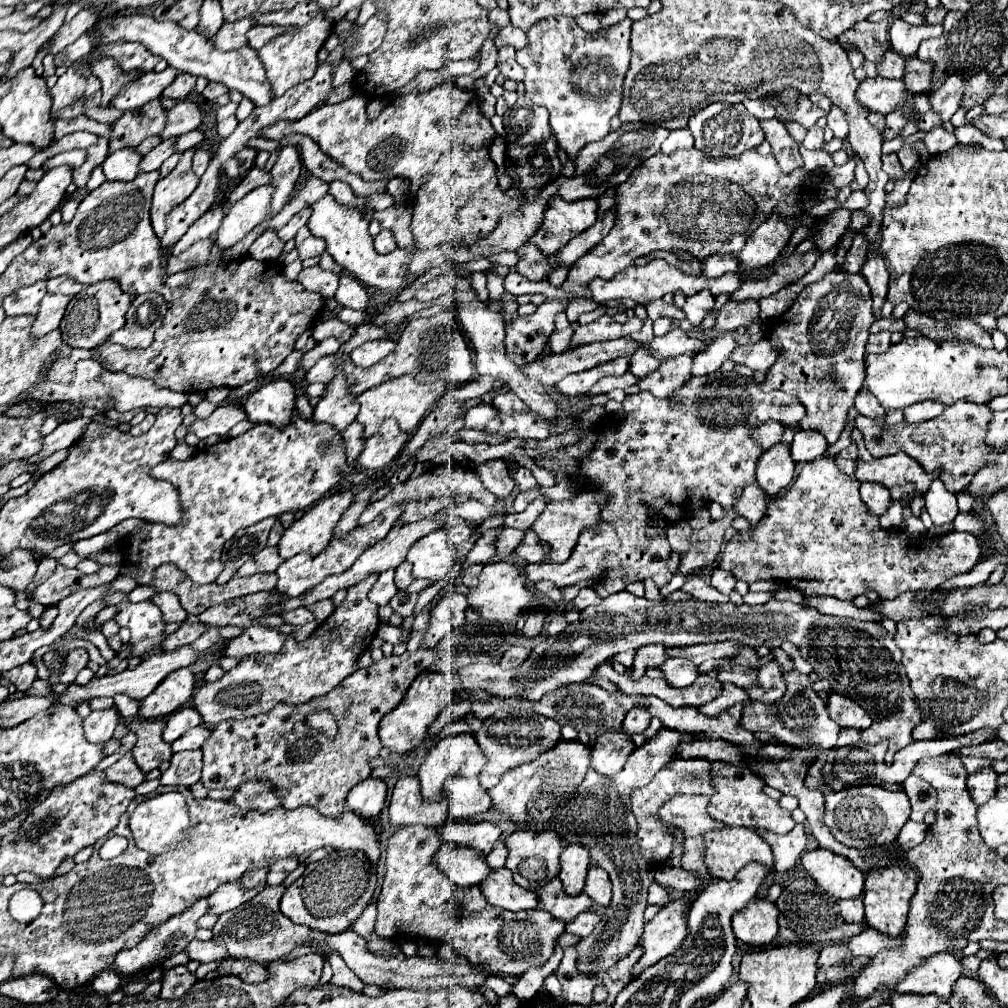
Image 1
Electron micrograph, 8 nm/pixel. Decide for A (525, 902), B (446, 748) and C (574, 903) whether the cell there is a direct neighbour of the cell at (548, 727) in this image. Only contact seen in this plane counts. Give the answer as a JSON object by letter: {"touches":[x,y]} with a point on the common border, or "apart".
{"A":"apart","B":{"touches":[483,754]},"C":"apart"}

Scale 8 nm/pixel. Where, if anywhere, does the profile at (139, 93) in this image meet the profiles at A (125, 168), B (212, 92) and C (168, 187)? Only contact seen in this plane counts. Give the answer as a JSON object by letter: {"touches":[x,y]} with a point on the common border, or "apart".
{"A":"apart","B":"apart","C":"apart"}

